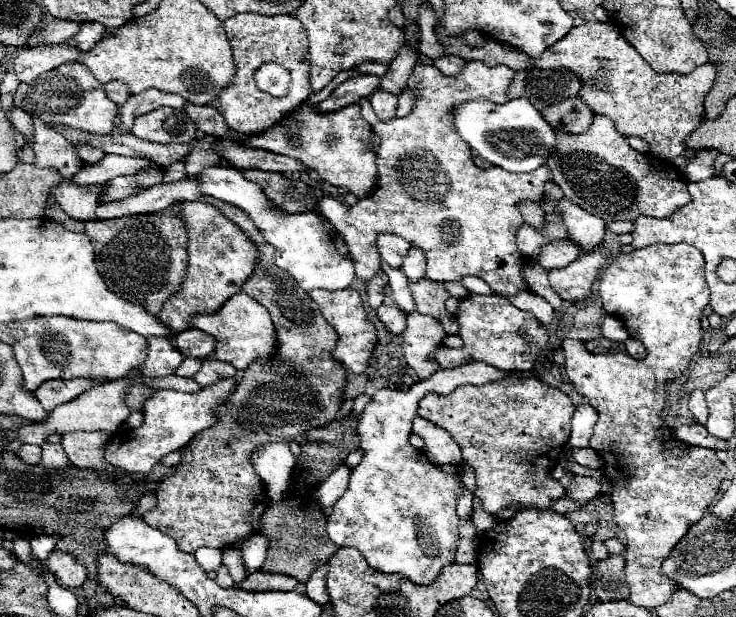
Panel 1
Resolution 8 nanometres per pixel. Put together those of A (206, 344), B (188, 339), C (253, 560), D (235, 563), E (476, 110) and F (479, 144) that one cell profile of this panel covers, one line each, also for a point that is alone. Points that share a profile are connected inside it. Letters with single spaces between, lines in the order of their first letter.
A B
C
D
E F

